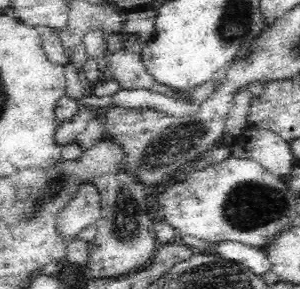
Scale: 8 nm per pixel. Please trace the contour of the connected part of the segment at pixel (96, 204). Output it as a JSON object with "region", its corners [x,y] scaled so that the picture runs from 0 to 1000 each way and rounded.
{"region":[[[333,612],[260,633],[247,678],[200,727],[190,789],[220,834],[247,824],[283,785],[320,779],[337,758],[337,664],[317,616]]]}

